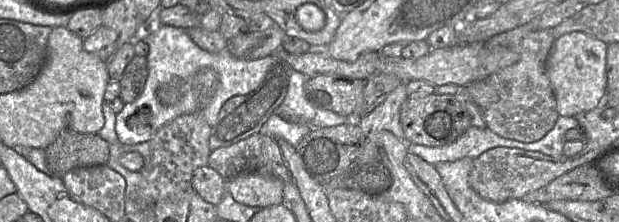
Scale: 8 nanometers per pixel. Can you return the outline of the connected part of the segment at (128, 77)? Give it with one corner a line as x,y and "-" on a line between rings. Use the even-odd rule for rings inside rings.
135,55
126,66
120,83
119,98
126,103
135,101
142,93
148,78
148,61
145,56

